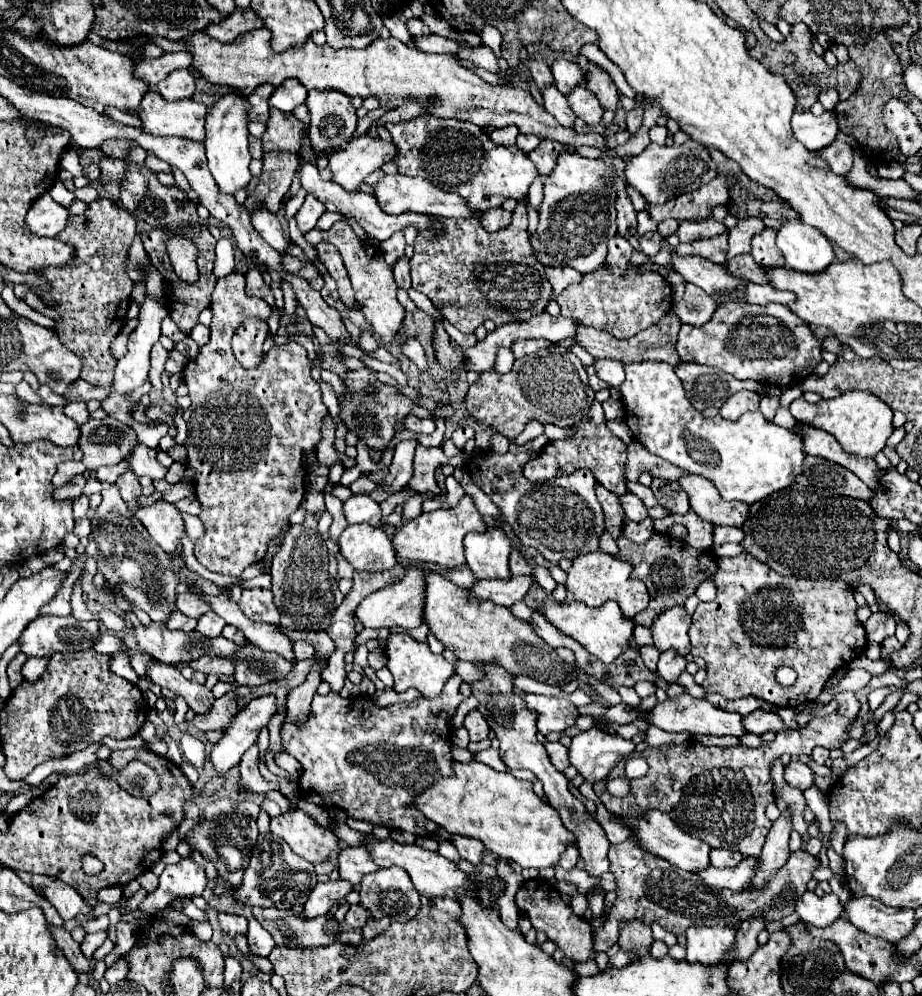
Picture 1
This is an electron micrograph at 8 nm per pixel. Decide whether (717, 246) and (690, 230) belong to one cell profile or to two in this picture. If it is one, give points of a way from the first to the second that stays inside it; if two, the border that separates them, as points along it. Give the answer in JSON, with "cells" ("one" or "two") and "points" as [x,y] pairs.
{"cells":"two","points":[[681,242],[691,243],[692,241],[697,241],[698,239],[711,239],[712,237],[716,237],[716,235],[727,233]]}

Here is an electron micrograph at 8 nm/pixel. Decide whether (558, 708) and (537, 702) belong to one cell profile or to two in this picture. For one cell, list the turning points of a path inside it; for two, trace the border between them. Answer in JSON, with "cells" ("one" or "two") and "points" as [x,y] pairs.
{"cells":"one","points":[[547,707]]}

